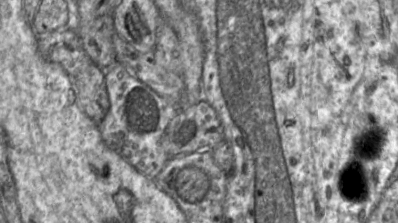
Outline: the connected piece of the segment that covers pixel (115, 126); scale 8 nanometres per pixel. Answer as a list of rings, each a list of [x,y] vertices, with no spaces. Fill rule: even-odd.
[[[118,62],[113,64],[108,70],[105,70],[105,82],[110,107],[105,117],[98,122],[102,139],[110,149],[117,152],[140,173],[155,180],[170,158],[162,147],[162,136],[182,106],[160,95],[150,86],[134,77],[124,65]]]

